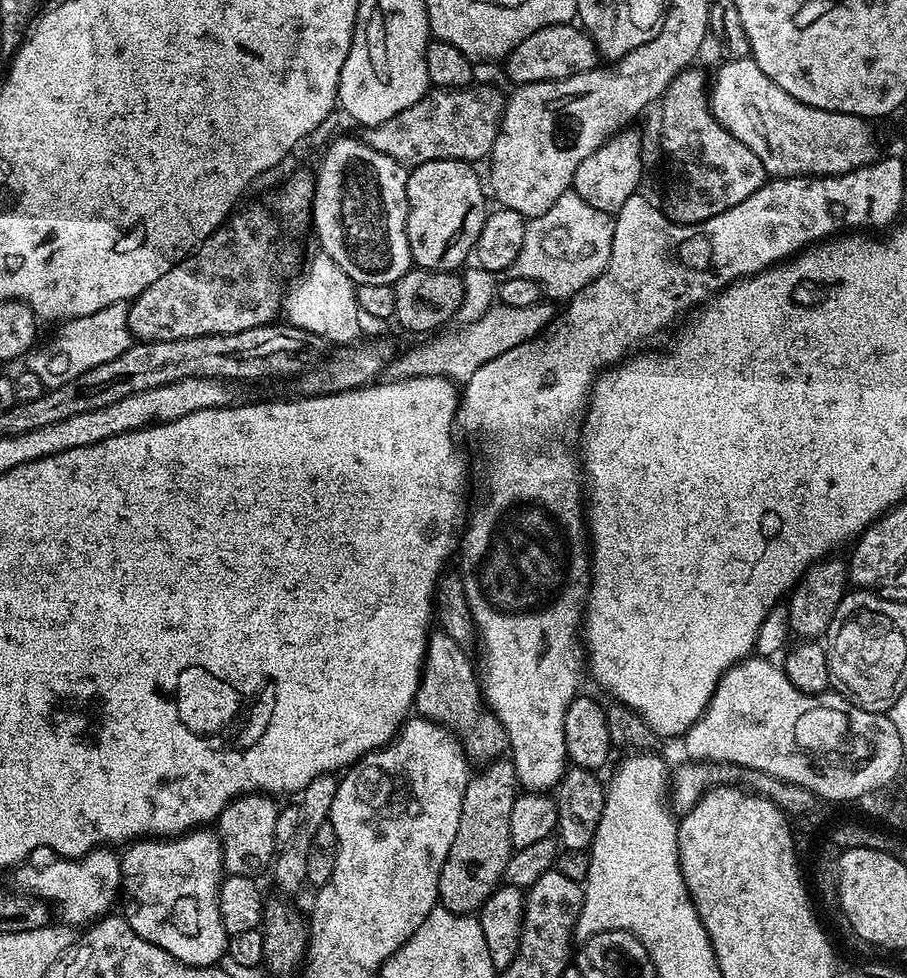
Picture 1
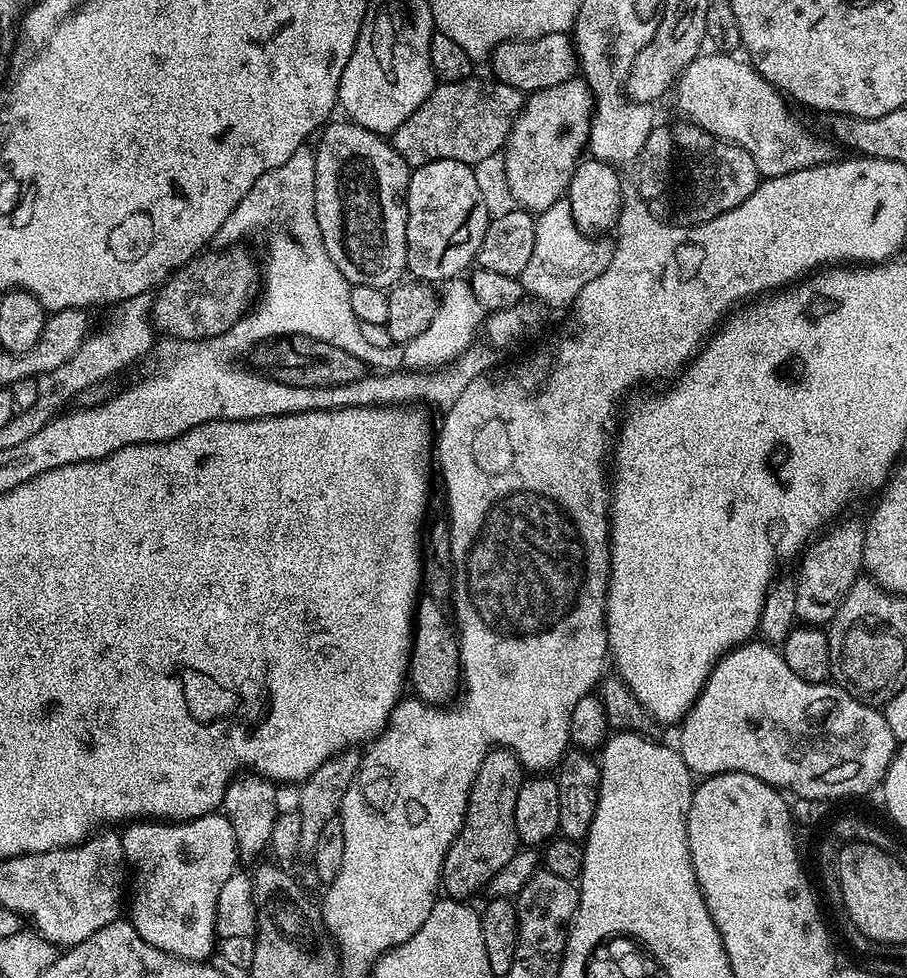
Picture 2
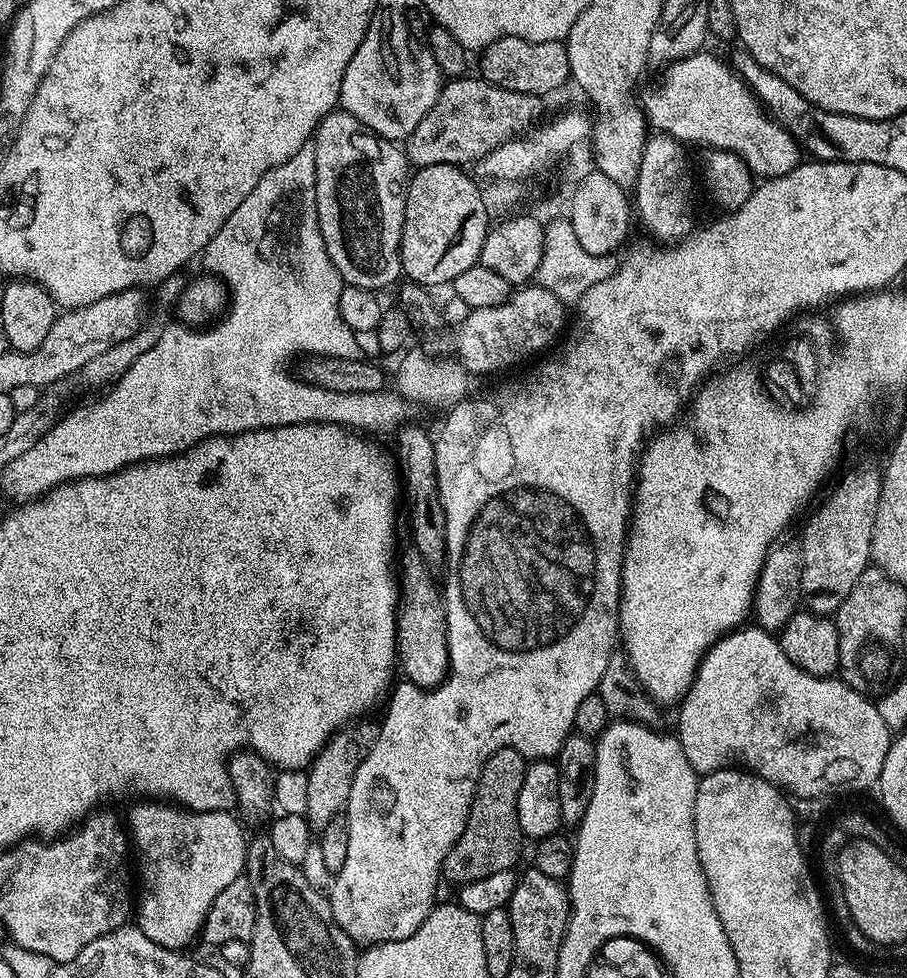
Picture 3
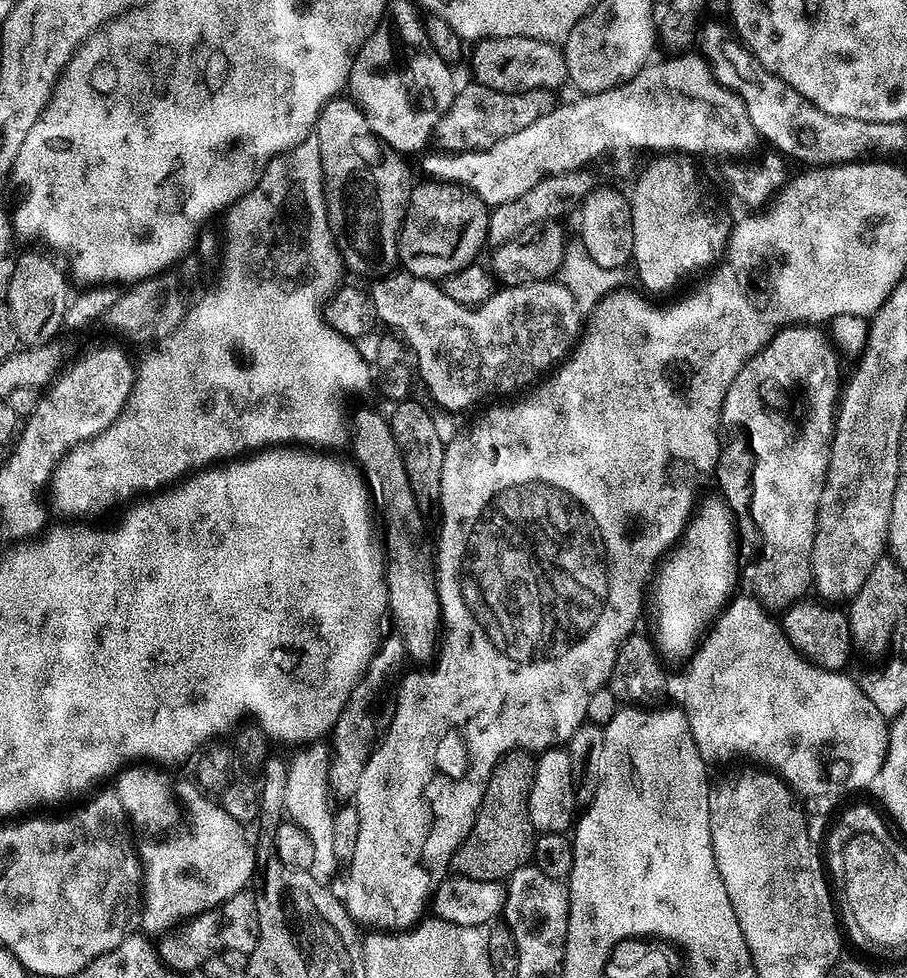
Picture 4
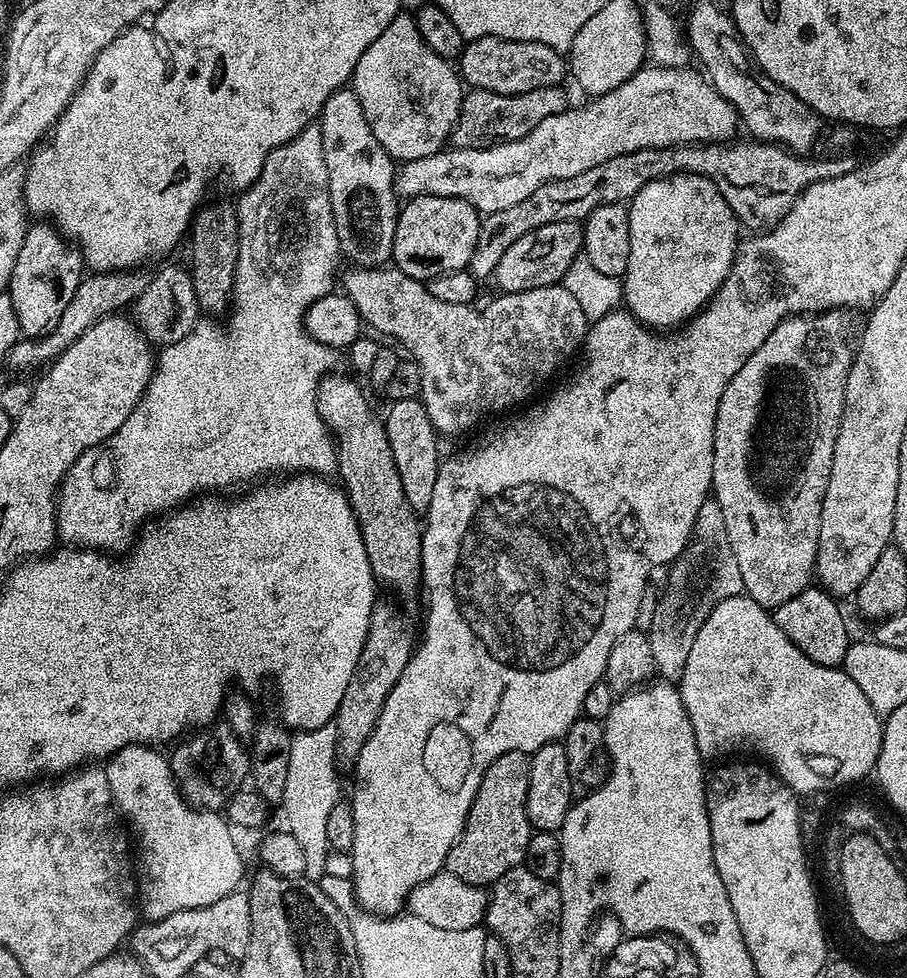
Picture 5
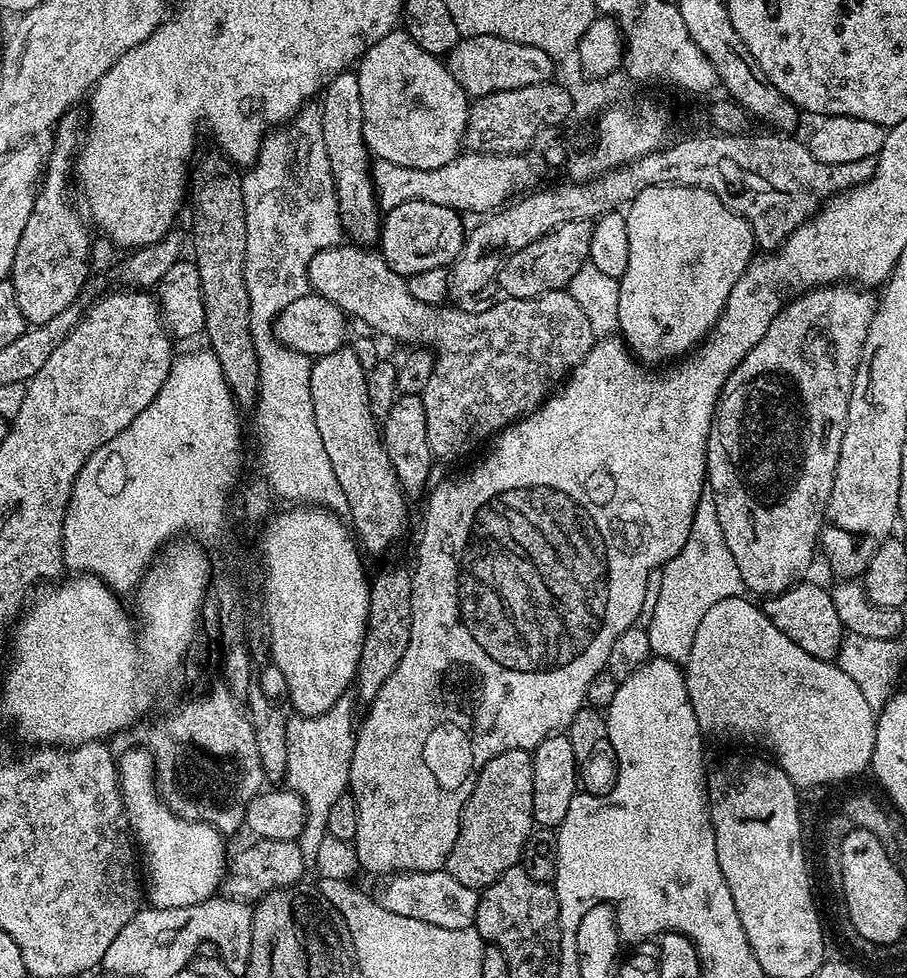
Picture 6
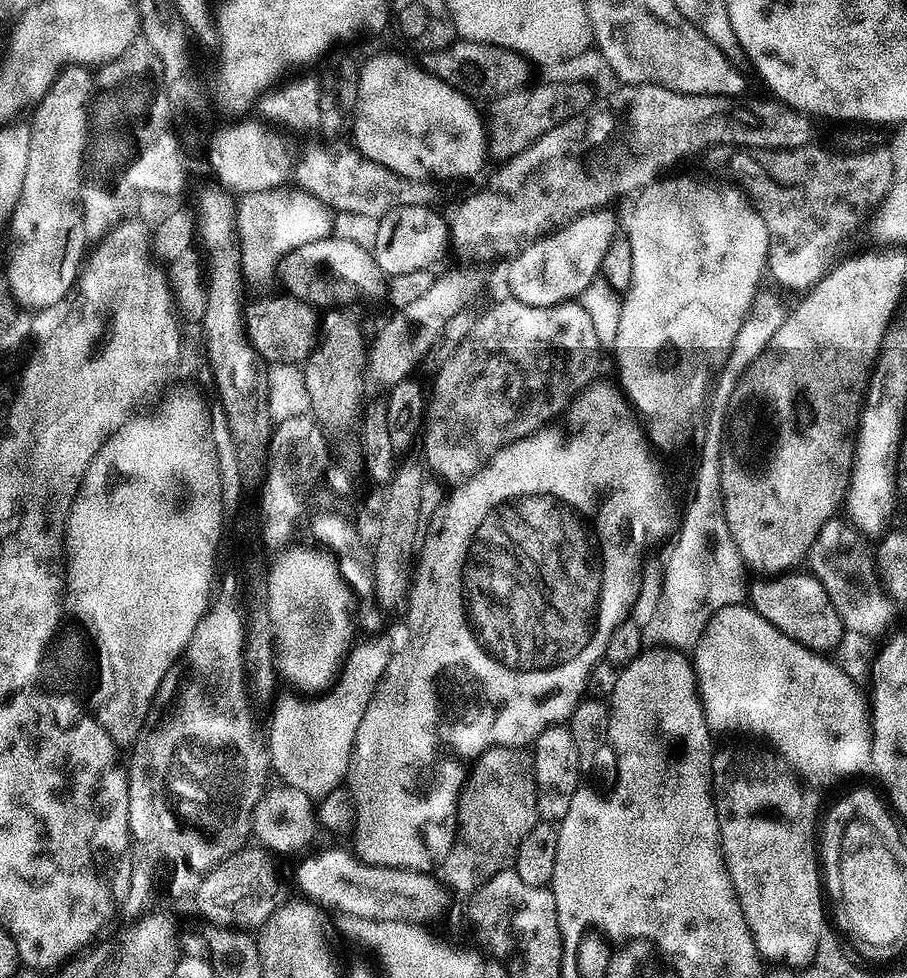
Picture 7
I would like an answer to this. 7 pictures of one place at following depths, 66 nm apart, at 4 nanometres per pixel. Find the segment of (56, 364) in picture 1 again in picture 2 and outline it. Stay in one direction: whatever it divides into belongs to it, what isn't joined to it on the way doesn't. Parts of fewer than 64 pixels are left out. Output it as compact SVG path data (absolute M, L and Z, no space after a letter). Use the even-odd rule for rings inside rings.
M145 294L135 296L123 301L115 309L116 313L109 318L108 324L104 324L100 329L93 331L85 340L84 345L58 370L47 373L43 377L42 384L45 389L52 388L52 400L42 398L30 409L27 409L28 428L35 430L41 428L44 423L51 420L53 416L61 411L60 404L67 400L73 401L86 386L100 384L103 380L116 378L123 368L128 368L139 356L144 356L152 348L152 332L154 325L151 318L153 297Z

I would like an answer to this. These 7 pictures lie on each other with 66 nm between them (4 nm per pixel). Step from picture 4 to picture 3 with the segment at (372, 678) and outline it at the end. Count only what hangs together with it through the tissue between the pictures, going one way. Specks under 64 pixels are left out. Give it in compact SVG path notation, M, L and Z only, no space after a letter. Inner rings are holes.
M357 718L337 728L332 737L326 741L323 748L316 753L306 775L306 808L304 816L313 829L319 830L334 818L343 813L348 806L350 786L354 786L354 774L358 774L358 766L366 758L366 754L374 746L380 733L379 723L372 718Z

